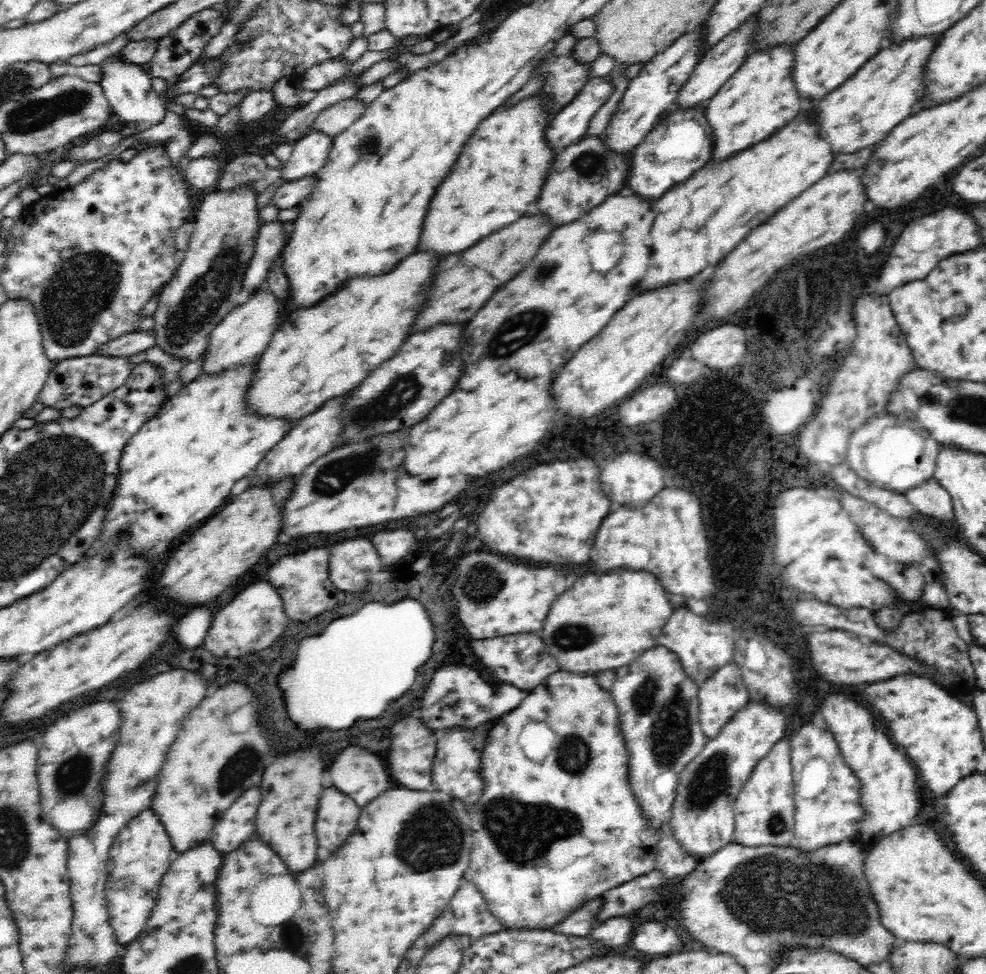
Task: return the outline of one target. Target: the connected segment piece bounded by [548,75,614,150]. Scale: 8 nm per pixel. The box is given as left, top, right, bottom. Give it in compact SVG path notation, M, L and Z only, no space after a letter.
M610 75L592 78L576 95L576 98L559 109L549 126L549 143L560 150L576 143L590 128L590 120L610 100L614 83Z

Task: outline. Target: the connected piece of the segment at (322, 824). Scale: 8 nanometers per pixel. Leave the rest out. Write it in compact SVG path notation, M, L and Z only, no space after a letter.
M328 788L318 804L316 818L317 843L324 854L335 853L354 834L361 806L346 793Z

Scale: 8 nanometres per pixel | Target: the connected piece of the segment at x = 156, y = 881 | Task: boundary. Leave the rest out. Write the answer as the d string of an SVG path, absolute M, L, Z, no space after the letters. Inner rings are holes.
M152 808L142 810L136 818L132 818L122 834L114 839L114 844L110 846L108 860L106 860L106 870L108 870L108 896L106 896L106 906L109 923L118 944L124 944L124 948L134 942L140 932L144 931L151 918L154 908L154 900L157 896L162 874L168 870L164 864L170 862L170 852L172 852L172 839L160 817L154 814ZM116 878L122 878L124 884L122 888L114 887L112 883ZM144 902L144 904L136 904Z

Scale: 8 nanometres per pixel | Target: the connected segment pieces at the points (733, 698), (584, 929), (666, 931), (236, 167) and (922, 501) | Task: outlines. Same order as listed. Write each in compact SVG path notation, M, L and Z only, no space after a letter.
M732 662L699 682L699 721L706 738L716 738L730 717L749 700L739 666Z
M602 898L588 902L568 917L566 922L563 921L558 926L554 926L554 931L581 937L590 936L590 932L600 924L598 912L602 912L604 904L606 904L606 900L602 900Z
M644 922L633 932L630 942L636 950L649 955L672 954L686 950L680 936L676 934L675 925L671 922Z
M240 155L223 168L218 180L218 189L231 189L239 184L248 184L258 194L282 178L278 168L270 168L259 155Z
M934 477L926 480L924 484L908 490L904 496L916 510L920 510L920 513L930 517L934 522L946 521L950 523L949 526L954 526L955 516L951 496Z

